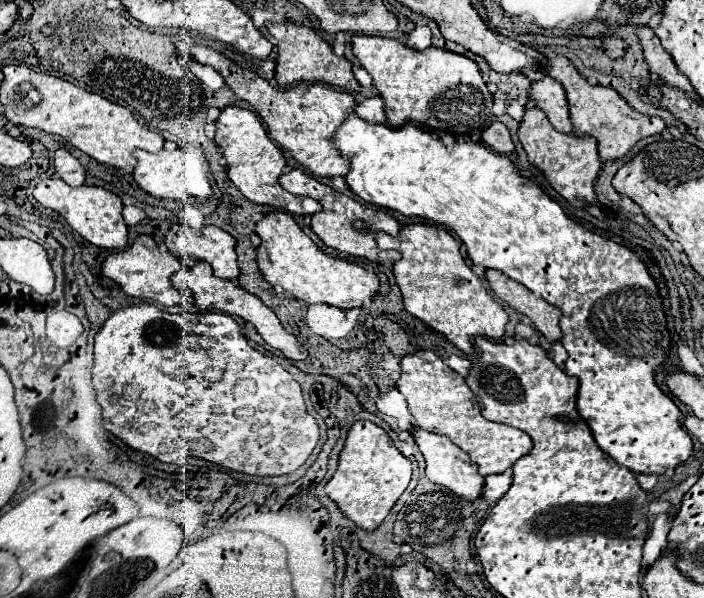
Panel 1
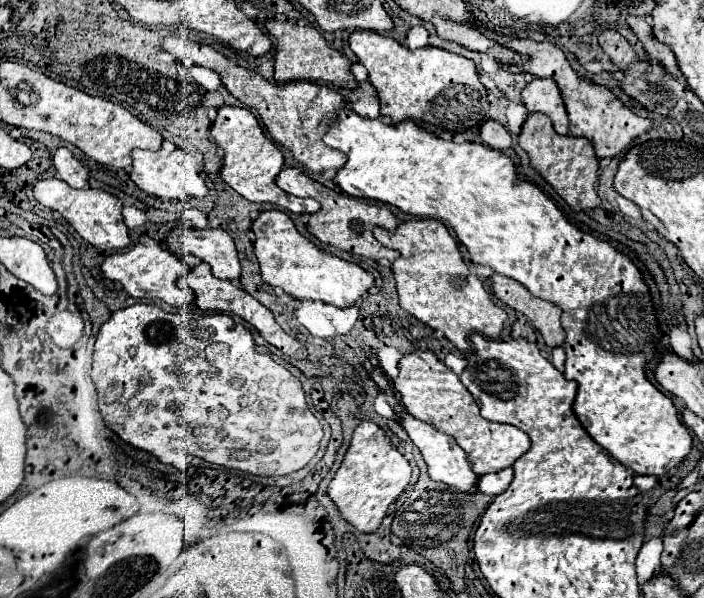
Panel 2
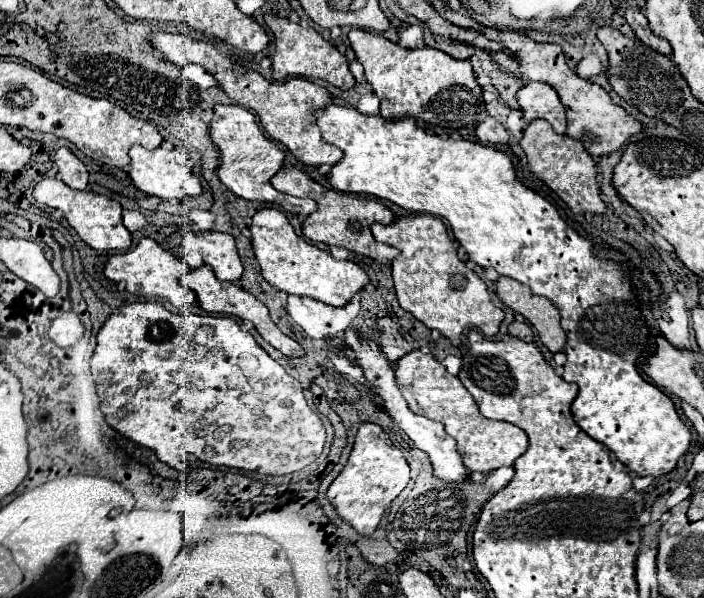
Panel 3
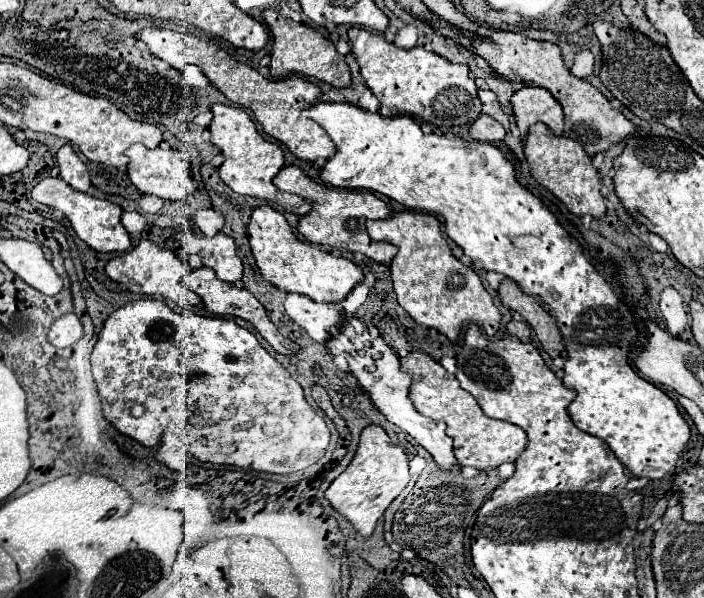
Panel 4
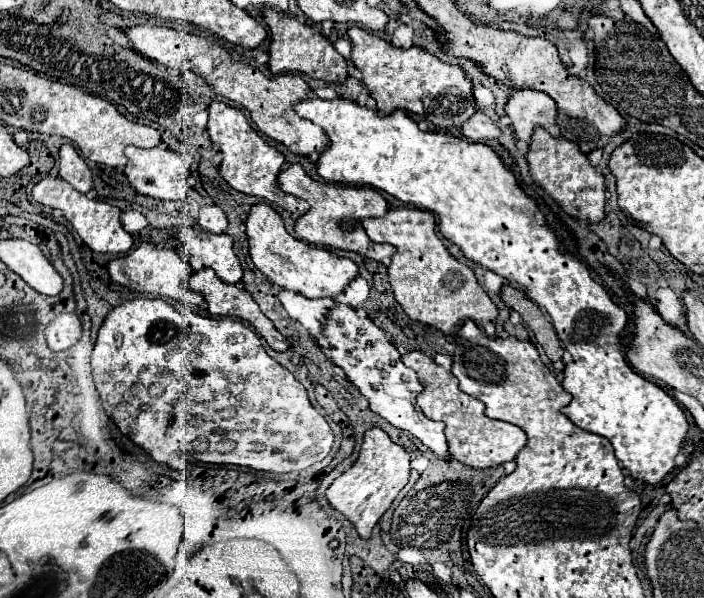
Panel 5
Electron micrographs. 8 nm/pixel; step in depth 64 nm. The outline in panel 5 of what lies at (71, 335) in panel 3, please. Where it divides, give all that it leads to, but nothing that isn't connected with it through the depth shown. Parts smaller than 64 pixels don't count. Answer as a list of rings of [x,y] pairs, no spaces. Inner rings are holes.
[[[58,314],[46,328],[46,342],[52,350],[66,350],[82,336],[82,324],[76,314]]]

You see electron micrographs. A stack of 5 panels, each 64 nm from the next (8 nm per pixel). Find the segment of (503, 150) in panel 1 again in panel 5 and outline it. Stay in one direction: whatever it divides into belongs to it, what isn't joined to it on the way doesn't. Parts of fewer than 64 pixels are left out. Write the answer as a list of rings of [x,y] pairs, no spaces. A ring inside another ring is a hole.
[[[476,112],[468,122],[464,122],[462,134],[470,142],[486,142],[486,140],[496,140],[502,134],[502,130],[486,114]]]

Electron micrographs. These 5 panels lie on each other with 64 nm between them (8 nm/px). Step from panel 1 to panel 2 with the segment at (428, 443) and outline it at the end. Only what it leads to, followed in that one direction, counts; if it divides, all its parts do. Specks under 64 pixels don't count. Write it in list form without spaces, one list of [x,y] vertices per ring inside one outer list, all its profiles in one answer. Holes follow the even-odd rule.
[[[404,414],[404,418],[400,418],[400,420],[402,420],[402,426],[408,432],[410,440],[420,448],[420,452],[422,452],[426,464],[428,464],[428,476],[432,480],[442,482],[442,484],[446,484],[446,486],[450,486],[458,492],[472,492],[476,488],[478,474],[472,470],[470,460],[466,460],[466,452],[462,452],[462,448],[454,442],[452,436],[438,432],[434,426],[420,422],[410,414]]]

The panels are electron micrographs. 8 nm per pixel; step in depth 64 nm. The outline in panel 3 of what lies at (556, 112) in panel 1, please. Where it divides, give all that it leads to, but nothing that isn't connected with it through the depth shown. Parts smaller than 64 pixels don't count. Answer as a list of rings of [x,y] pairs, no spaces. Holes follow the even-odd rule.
[[[530,82],[518,90],[518,104],[524,112],[524,120],[530,122],[534,118],[544,118],[552,124],[554,132],[566,132],[566,112],[564,106],[548,84]]]

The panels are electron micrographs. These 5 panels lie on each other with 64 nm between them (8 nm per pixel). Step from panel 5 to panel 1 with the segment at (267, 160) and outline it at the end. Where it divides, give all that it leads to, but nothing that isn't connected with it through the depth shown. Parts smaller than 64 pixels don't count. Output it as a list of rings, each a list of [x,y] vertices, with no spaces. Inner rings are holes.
[[[228,106],[222,110],[222,114],[216,120],[216,144],[224,150],[224,156],[228,160],[228,178],[236,184],[236,188],[254,204],[268,204],[280,210],[286,210],[290,214],[316,214],[322,210],[320,202],[316,202],[314,198],[306,198],[306,196],[294,196],[290,192],[286,192],[280,186],[280,176],[284,174],[284,166],[286,166],[286,158],[282,154],[282,150],[274,144],[274,140],[268,136],[268,132],[264,130],[262,122],[258,120],[258,116],[252,110],[244,110],[244,108],[236,108],[236,106]]]

